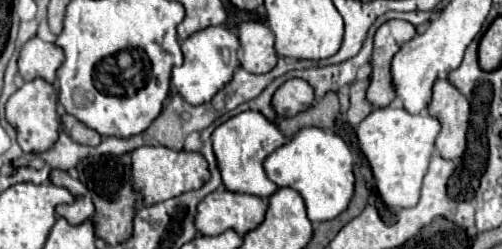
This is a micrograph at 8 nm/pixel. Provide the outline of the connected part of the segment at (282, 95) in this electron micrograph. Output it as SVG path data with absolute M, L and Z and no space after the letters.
M289 79L275 91L271 107L281 117L293 117L301 111L307 111L313 103L315 95L311 91L311 85L303 79Z

